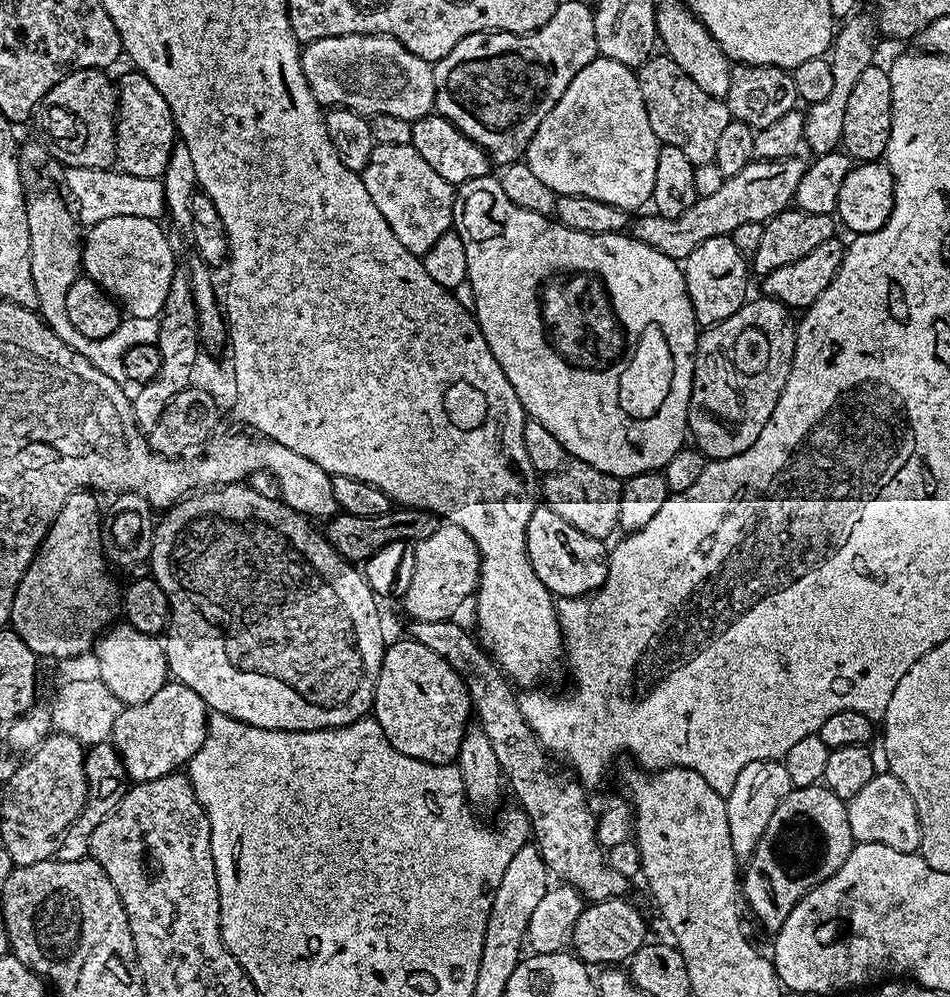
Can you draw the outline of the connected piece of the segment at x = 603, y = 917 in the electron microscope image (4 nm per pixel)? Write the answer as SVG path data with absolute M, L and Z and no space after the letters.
M631 899L598 900L589 903L572 931L571 951L589 966L620 966L649 939L644 916L631 904Z

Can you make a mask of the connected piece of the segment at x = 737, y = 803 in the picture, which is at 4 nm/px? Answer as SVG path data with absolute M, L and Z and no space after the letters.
M763 760L750 762L742 774L738 774L738 782L734 782L734 790L727 796L726 818L730 822L730 842L734 846L737 857L751 857L753 850L764 837L770 818L774 818L774 810L793 789L790 774L786 774L786 766L780 760Z

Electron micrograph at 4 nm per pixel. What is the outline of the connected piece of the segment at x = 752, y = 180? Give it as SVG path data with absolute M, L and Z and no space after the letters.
M799 155L789 156L787 160L753 159L752 163L738 170L738 174L727 177L722 190L699 197L696 204L678 214L678 218L649 214L631 225L631 235L646 246L666 254L671 260L682 262L690 250L702 246L706 238L731 236L738 226L742 226L742 222L763 224L789 207L795 201L798 182L802 182L806 167L805 161L800 159Z

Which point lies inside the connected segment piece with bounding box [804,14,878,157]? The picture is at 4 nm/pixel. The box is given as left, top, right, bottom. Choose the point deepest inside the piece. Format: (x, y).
(853, 45)

